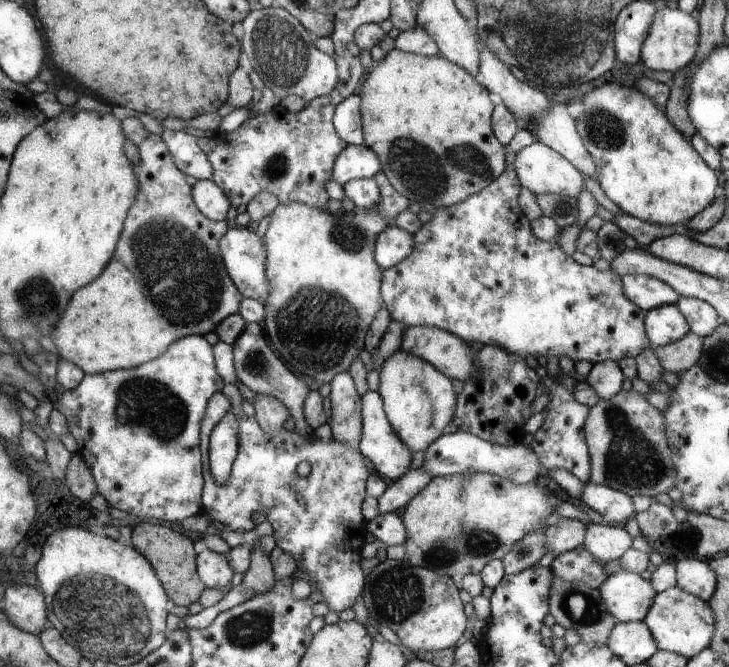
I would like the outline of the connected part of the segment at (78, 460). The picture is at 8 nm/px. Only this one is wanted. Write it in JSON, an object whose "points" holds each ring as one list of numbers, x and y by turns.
{"points":[[76,452,72,455,65,474,66,486,82,502,90,502,97,493,97,486,86,461]]}

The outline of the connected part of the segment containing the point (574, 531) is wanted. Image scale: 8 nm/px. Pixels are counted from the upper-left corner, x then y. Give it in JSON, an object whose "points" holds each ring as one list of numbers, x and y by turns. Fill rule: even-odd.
{"points":[[557,518,545,532,545,549,555,556,566,551,573,551,583,544,586,524,582,519]]}

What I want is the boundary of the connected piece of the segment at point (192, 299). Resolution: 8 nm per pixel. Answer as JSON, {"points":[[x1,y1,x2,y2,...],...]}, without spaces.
{"points":[[150,133,148,138,137,147,139,148,138,158,140,158,140,164,136,166,136,176,138,176,138,182,140,182,140,194,138,194,136,203,133,204,133,208,130,210,130,220,126,220,126,232,122,232,122,238,118,240,118,256,114,256,114,260,110,260,110,268,106,266,106,272,102,272,102,276,98,280,94,280,94,284,88,284,86,288,80,288,78,292,74,292,74,300,70,300,66,312,60,316,56,328,54,328,50,336,54,344,56,344,60,358,68,359,78,365,85,374,89,375,120,369,135,369,140,364,148,362,148,360,157,359,177,340,190,335,206,336,209,332,214,332,217,324,222,323,224,319,240,312,241,302,244,298,243,294,232,282,230,275,226,274,225,263,221,255,220,242,224,238,226,231,228,231,228,222,212,222,197,207,193,194,190,194,190,184,188,184,186,176,177,167,168,145,161,136]]}

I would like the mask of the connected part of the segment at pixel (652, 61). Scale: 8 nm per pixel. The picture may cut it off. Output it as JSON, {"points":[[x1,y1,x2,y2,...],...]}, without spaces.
{"points":[[670,7,657,10,653,16,648,36,641,46,642,64,652,70,666,70,666,72,681,71,693,62,694,56,697,56,696,50,700,50,698,46,698,23,690,14,685,11,672,10]]}

